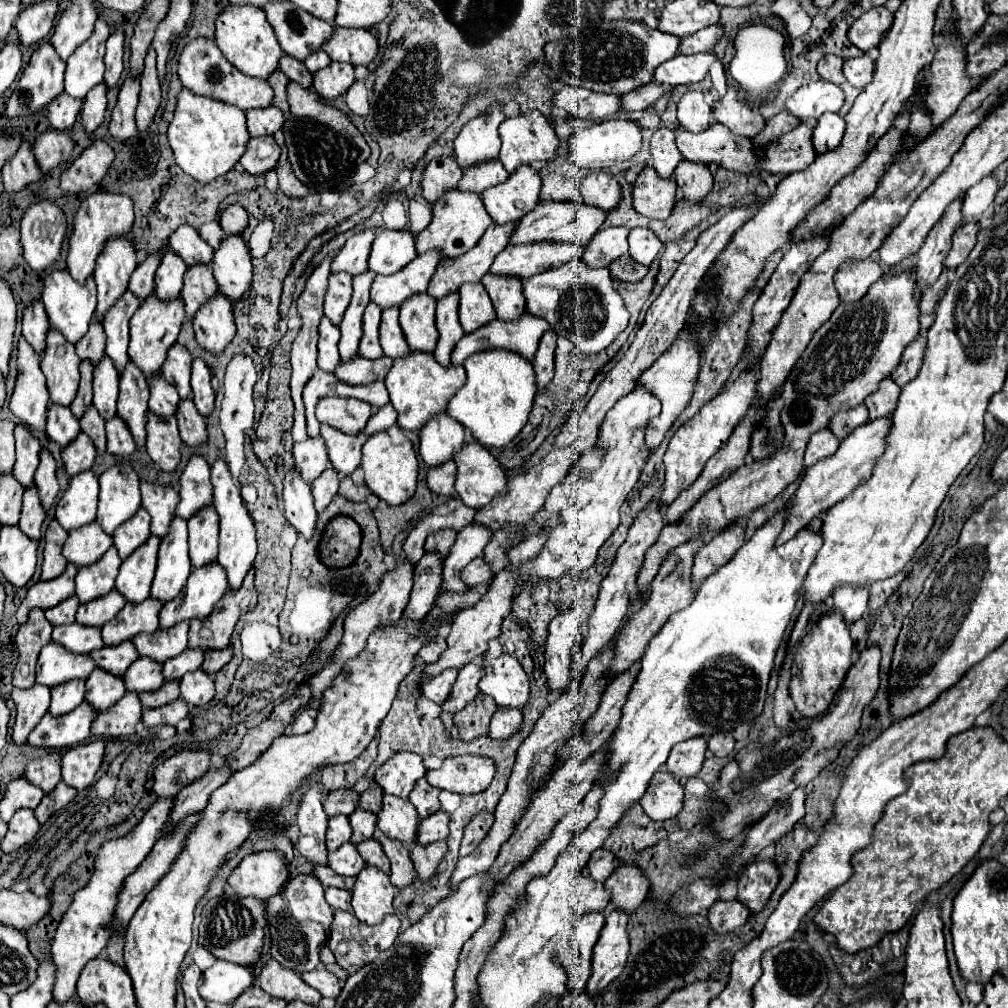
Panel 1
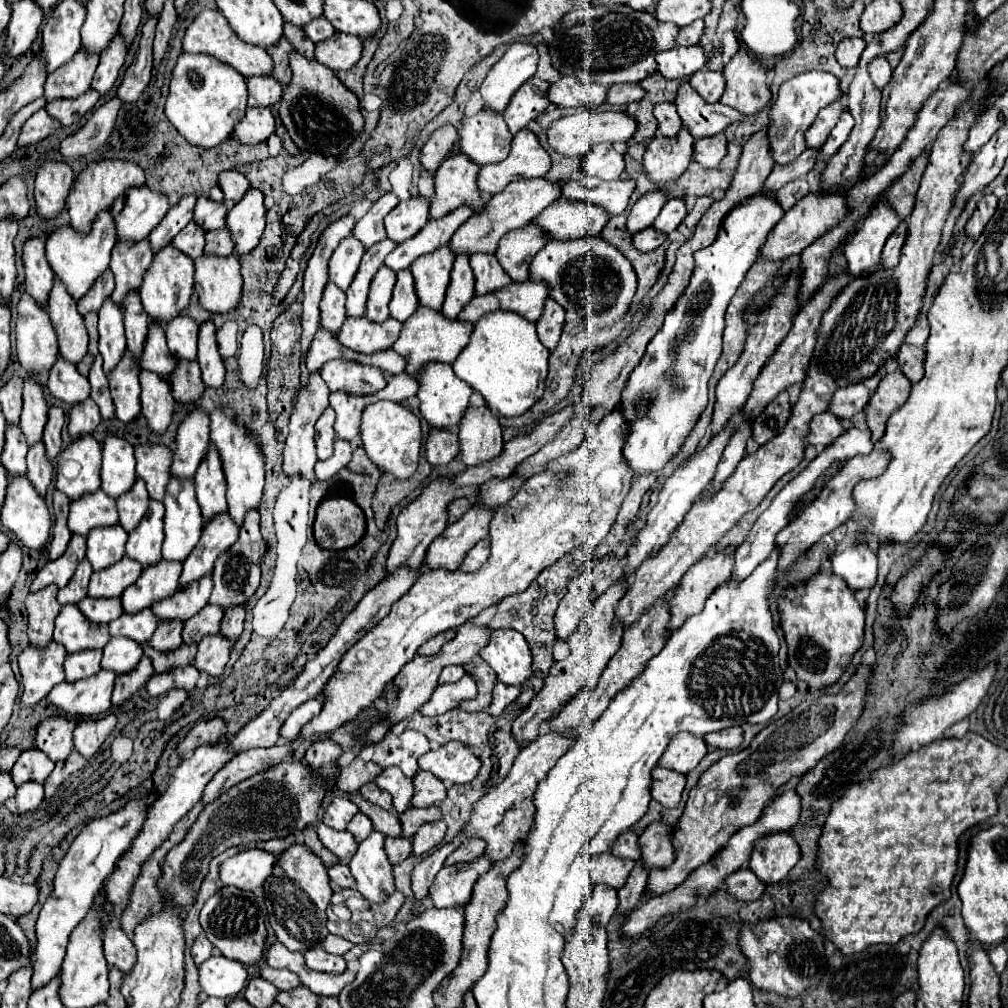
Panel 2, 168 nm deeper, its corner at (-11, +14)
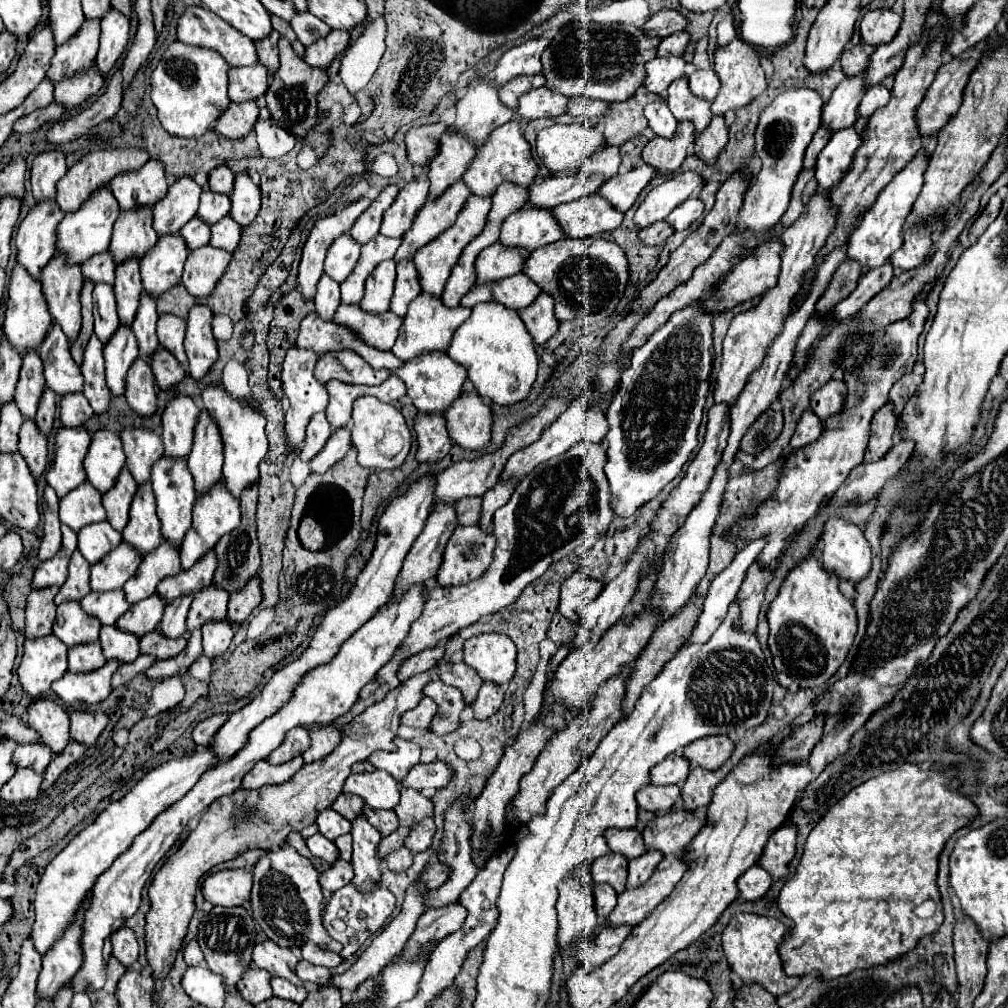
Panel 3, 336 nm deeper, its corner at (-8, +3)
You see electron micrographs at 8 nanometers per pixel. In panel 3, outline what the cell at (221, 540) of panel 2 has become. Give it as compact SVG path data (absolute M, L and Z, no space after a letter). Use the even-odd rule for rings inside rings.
M216 485L216 489L212 489L212 493L208 493L208 497L198 497L196 499L196 509L192 511L192 529L188 531L188 537L184 537L184 549L180 549L180 561L182 561L182 569L190 569L194 563L198 563L208 551L212 551L216 547L216 543L220 541L220 537L232 533L234 529L240 527L240 505L236 501L236 497L232 497L228 493L228 489L224 489L224 485Z

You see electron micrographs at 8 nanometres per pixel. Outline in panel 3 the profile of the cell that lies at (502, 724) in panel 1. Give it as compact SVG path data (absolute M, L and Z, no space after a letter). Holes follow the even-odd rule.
M484 683L472 709L474 709L474 717L476 719L490 719L504 703L504 691L500 685L496 683Z

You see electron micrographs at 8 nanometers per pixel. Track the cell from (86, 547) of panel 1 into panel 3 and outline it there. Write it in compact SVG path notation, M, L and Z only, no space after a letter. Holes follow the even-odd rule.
M86 481L84 485L80 485L80 489L60 499L60 521L76 533L86 525L106 521L102 495Z

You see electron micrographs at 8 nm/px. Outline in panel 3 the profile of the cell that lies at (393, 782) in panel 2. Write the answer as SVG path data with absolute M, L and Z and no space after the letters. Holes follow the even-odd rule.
M384 771L350 775L344 783L344 793L354 793L374 809L394 809L400 803L400 787L396 779Z

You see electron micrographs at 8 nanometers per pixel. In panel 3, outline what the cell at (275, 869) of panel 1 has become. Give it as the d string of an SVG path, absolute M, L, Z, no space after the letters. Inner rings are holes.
M226 869L206 877L202 885L204 899L212 905L234 907L250 901L252 873L248 869Z

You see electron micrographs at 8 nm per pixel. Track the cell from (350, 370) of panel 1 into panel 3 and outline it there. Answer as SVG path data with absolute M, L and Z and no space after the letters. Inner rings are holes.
M340 305L332 321L336 325L346 327L368 347L374 347L380 351L392 349L398 337L398 329L402 325L402 319L392 315L392 311L382 313L380 317L370 317L370 313L364 313L358 305Z

